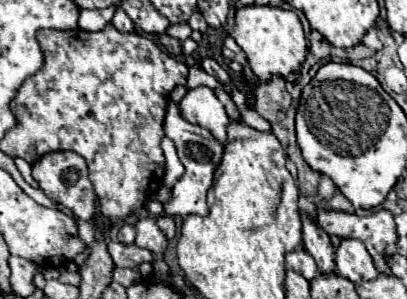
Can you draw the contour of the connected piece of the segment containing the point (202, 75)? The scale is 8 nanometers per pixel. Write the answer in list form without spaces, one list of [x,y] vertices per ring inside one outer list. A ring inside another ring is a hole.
[[[191,67],[189,69],[189,77],[187,77],[187,89],[195,89],[195,87],[199,86],[208,86],[211,89],[223,89],[223,85],[216,80],[213,76],[205,73],[203,69],[199,69],[199,67]]]

